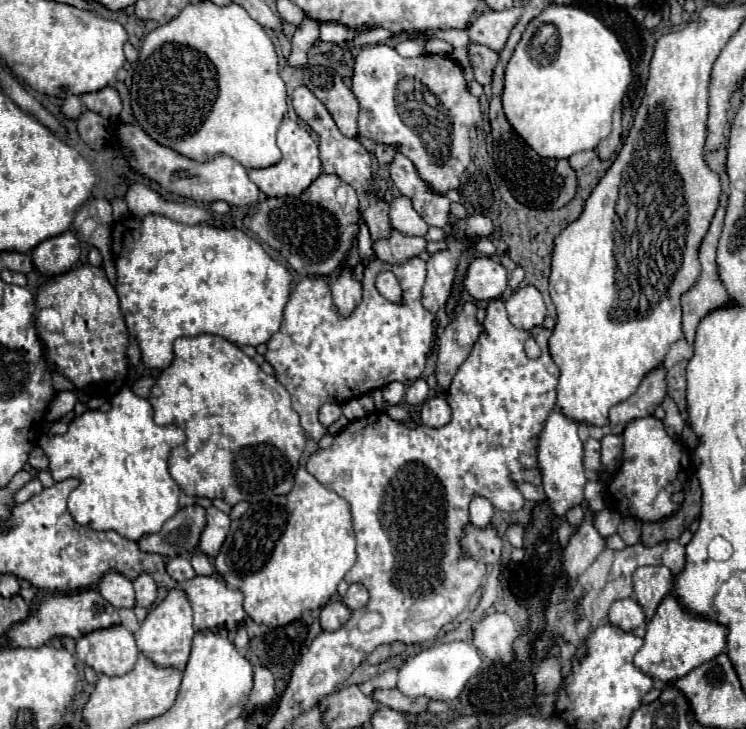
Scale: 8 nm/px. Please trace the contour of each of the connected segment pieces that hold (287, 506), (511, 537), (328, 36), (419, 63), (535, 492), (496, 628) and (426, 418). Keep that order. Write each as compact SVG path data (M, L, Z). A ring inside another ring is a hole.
M298 468L294 488L288 494L252 504L242 518L232 520L220 554L214 558L214 568L230 588L244 594L244 610L256 624L270 624L278 628L294 622L302 612L322 608L330 602L336 594L336 586L356 562L354 546L356 538L350 504L336 492L320 486L318 480L306 472L306 468Z
M510 524L506 530L506 540L514 546L514 548L522 548L524 546L524 526L520 524Z
M334 22L320 26L320 40L322 40L322 42L340 44L340 42L350 40L354 34L358 34L358 30L352 30L352 28L348 28L348 26L334 24Z
M386 44L362 48L354 64L352 92L360 102L360 136L372 138L376 144L390 144L404 156L412 158L416 172L428 184L428 188L432 188L432 192L440 192L440 196L444 196L448 190L460 188L460 174L470 164L468 130L482 118L482 110L478 98L468 92L462 68L456 62L442 56L402 58L394 48Z
M520 484L518 488L520 488L522 496L524 496L526 500L530 500L530 502L538 502L538 504L540 504L540 502L546 500L542 488L538 488L538 486L532 486L532 484Z
M492 612L482 618L474 630L474 646L494 662L514 660L514 642L522 630L504 612Z
M434 396L434 398L428 398L422 408L420 408L420 418L426 426L430 428L440 428L440 426L446 426L452 418L452 410L446 402L444 396Z

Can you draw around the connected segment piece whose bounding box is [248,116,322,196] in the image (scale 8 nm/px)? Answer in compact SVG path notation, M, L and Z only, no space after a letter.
M284 116L280 128L278 128L278 148L282 152L282 160L258 170L248 170L248 178L266 194L266 196L298 196L304 192L312 180L316 180L322 174L320 158L318 158L318 144L310 136L308 128L290 116Z

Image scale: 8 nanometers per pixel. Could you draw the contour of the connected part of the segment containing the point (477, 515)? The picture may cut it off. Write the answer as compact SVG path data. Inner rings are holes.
M474 498L470 502L470 522L476 528L486 528L492 522L492 514L494 514L494 506L486 500L486 498Z

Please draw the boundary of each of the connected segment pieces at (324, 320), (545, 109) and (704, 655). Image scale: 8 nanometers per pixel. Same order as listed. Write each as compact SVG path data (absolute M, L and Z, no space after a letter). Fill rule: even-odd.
M418 256L406 260L404 264L388 264L378 258L372 258L364 268L364 298L360 306L356 306L356 310L348 316L342 316L338 312L330 294L328 280L324 276L306 276L296 284L284 310L284 322L280 330L268 340L266 344L268 350L264 358L266 362L272 364L276 380L280 380L280 384L290 392L292 408L298 412L300 424L308 440L318 442L328 432L318 420L318 410L322 404L342 404L372 390L380 390L390 382L408 384L420 378L420 374L424 372L426 356L432 350L434 342L434 314L428 312L420 302L424 282L426 282L426 262ZM382 270L390 270L396 274L396 278L400 278L400 286L404 290L402 306L388 302L376 290L374 278Z
M548 6L524 30L508 66L504 82L504 114L512 128L542 156L570 158L576 152L592 150L612 130L612 112L622 102L632 80L630 60L618 38L592 14L572 6Z
M670 594L664 598L654 618L648 622L644 644L636 652L634 664L642 672L648 672L652 680L668 684L668 682L676 682L678 678L684 678L700 664L714 660L720 652L724 652L724 648L726 648L726 628L706 618L696 618L688 614L680 606L680 602Z

